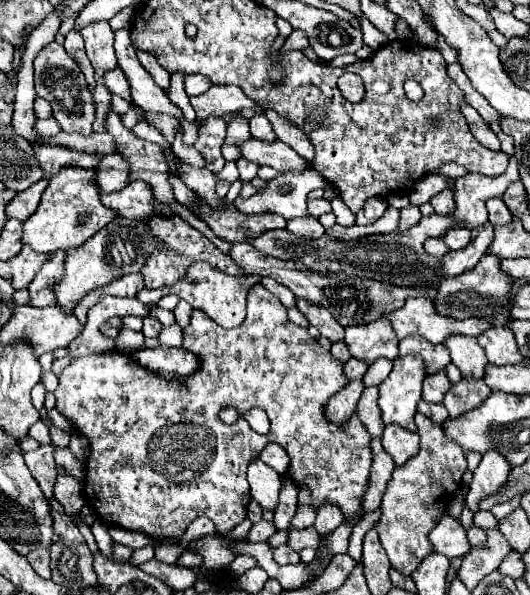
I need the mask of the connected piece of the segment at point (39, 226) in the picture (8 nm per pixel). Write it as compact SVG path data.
M67 167L59 171L55 177L51 177L51 183L41 197L39 209L35 211L35 217L29 217L25 221L21 241L25 245L29 243L39 253L55 253L59 249L69 251L83 245L89 237L93 237L99 229L103 229L117 217L117 213L111 213L111 209L99 203L99 197L101 191L99 185L95 185L93 169Z

